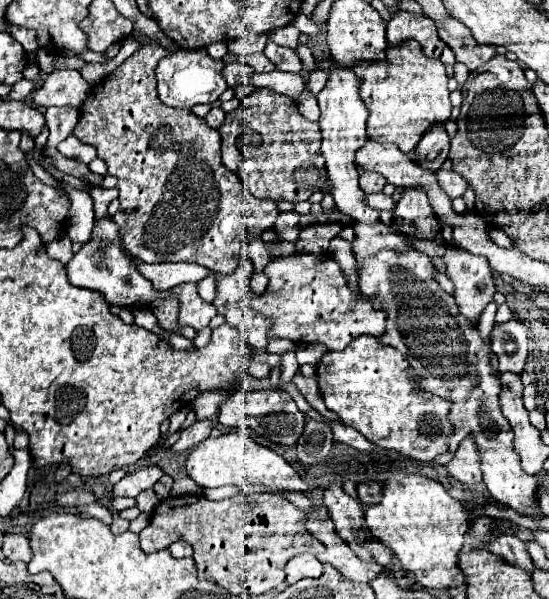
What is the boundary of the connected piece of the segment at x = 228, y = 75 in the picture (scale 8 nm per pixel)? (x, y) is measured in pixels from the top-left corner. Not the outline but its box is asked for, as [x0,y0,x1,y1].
[225,61,253,87]

